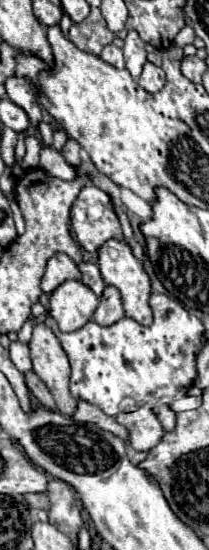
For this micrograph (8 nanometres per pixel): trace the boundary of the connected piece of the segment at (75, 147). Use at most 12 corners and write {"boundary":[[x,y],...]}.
{"boundary":[[68,138],[62,156],[72,166],[80,166],[82,146]]}

